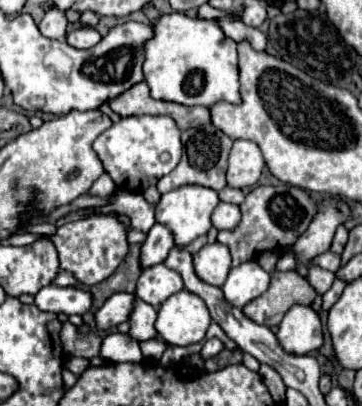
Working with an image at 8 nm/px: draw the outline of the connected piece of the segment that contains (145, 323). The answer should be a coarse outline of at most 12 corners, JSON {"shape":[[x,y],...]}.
{"shape":[[136,297],[128,335],[138,343],[160,339],[156,309]]}

